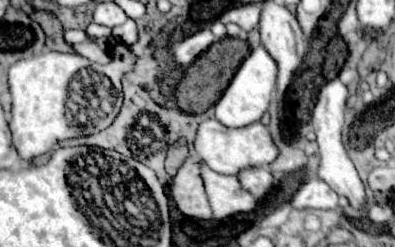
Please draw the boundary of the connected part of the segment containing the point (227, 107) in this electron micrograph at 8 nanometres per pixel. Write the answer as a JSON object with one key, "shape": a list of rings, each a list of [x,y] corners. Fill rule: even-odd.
{"shape":[[[263,46],[251,48],[245,62],[239,66],[231,84],[223,92],[221,100],[215,104],[215,118],[221,124],[231,126],[231,128],[247,126],[247,124],[253,124],[253,122],[261,120],[261,116],[267,112],[267,106],[271,102],[275,80],[277,80],[277,64],[271,58],[271,54]]]}

